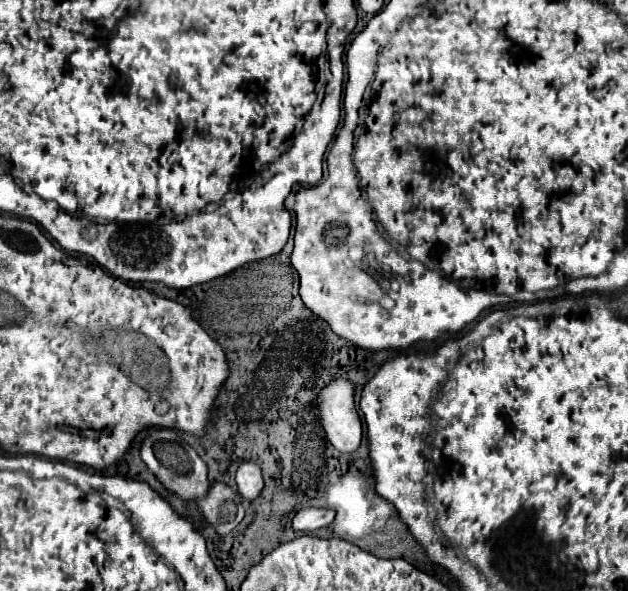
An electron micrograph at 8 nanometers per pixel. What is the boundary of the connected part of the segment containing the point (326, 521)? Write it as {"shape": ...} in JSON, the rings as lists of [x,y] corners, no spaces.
{"shape":[[[313,507],[299,509],[293,517],[293,529],[301,533],[311,533],[315,529],[331,525],[333,519],[335,519],[333,509],[313,509]]]}

